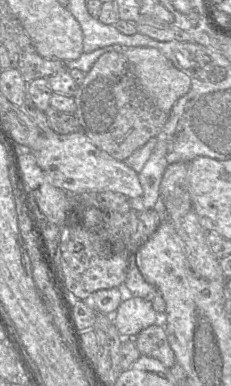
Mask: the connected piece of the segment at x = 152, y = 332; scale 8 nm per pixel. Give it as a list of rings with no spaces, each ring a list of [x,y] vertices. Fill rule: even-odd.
[[[162,323],[151,325],[142,330],[133,338],[133,341],[142,355],[153,357],[168,368],[177,363]]]

